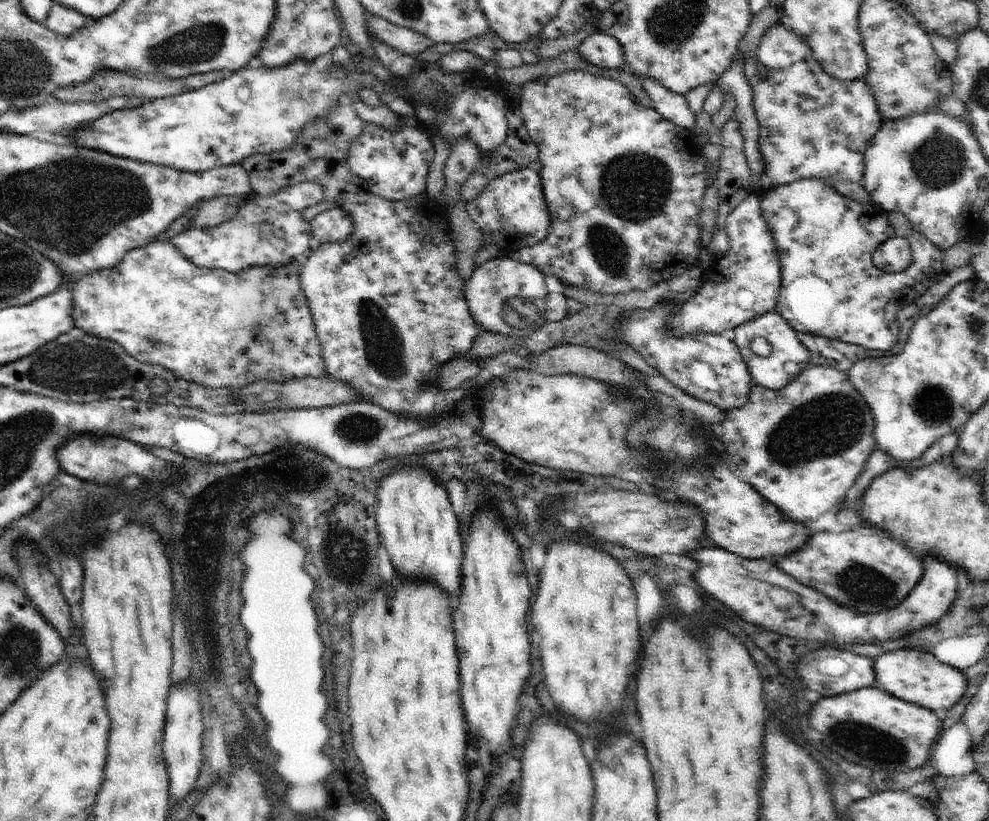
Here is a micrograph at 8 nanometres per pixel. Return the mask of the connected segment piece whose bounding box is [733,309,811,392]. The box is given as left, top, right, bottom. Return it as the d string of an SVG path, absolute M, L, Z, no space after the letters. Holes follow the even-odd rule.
M770 310L770 312L762 314L760 318L754 318L754 320L746 322L746 324L734 328L733 331L733 342L738 350L740 350L744 363L748 366L754 386L760 385L778 392L785 386L788 386L802 370L809 366L811 361L810 352L806 350L806 346L798 339L797 332L788 326L788 322L778 314L778 310ZM759 337L766 338L766 341L772 346L772 354L767 358L757 356L750 350L750 342L754 338Z

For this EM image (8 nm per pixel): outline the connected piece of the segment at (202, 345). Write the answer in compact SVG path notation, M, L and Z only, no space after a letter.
M171 240L166 242L154 241L144 248L136 248L130 250L122 262L114 268L106 270L96 270L92 274L74 279L71 282L70 289L74 294L74 327L84 330L86 334L94 337L114 340L126 350L127 354L134 356L140 362L146 364L154 364L162 366L166 370L170 370L176 378L184 378L190 380L193 384L198 382L203 387L218 389L220 387L232 388L242 387L259 382L261 385L266 380L272 382L288 382L292 378L304 378L304 376L314 376L314 378L322 378L325 376L324 358L322 358L322 348L318 344L316 336L316 328L302 288L300 287L300 269L296 264L286 264L286 266L278 266L271 268L268 266L256 266L250 270L240 270L236 274L226 272L220 269L206 269L195 266L188 258L182 255L180 250L172 244Z

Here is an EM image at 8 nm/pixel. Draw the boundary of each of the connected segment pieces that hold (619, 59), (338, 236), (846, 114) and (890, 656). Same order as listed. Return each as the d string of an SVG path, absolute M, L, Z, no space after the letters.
M598 31L587 37L576 52L586 63L598 69L621 69L626 64L626 54L618 42Z
M339 207L326 209L309 224L311 237L318 239L320 244L324 244L324 242L342 242L354 230L354 222L352 222L350 214L346 214Z
M781 23L774 24L761 37L756 56L743 62L743 72L753 95L756 121L763 132L758 140L764 170L759 190L790 184L795 180L828 179L860 183L864 174L864 155L870 141L888 120L882 116L870 86L863 80L839 81L830 76L814 58L806 37L791 33Z
M902 649L885 653L874 660L876 688L934 712L948 712L960 702L967 689L967 676L957 668L940 662L934 653Z

